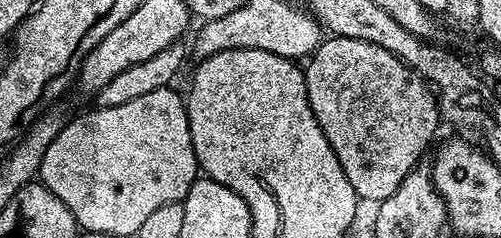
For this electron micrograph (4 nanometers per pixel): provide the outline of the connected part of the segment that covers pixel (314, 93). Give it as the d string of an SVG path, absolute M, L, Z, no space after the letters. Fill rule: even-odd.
M334 35L320 40L319 48L306 62L305 76L309 107L313 107L313 115L317 115L321 131L325 131L329 147L333 147L337 163L341 163L341 171L345 171L345 179L353 183L355 196L372 203L389 199L389 195L401 187L401 179L405 179L405 175L412 173L422 162L419 160L423 152L430 147L435 132L441 126L439 102L431 86L404 61L385 51L385 47Z

